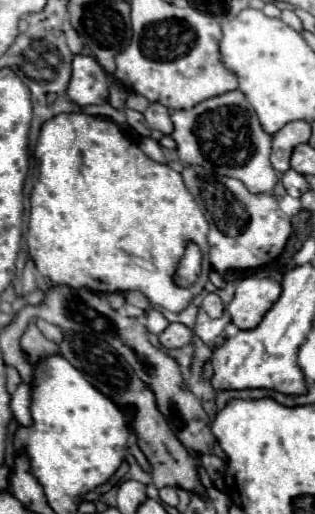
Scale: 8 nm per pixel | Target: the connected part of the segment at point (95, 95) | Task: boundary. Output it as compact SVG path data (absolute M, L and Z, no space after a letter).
M87 54L73 58L73 76L69 82L67 96L79 106L105 104L109 98L109 82L101 64Z

